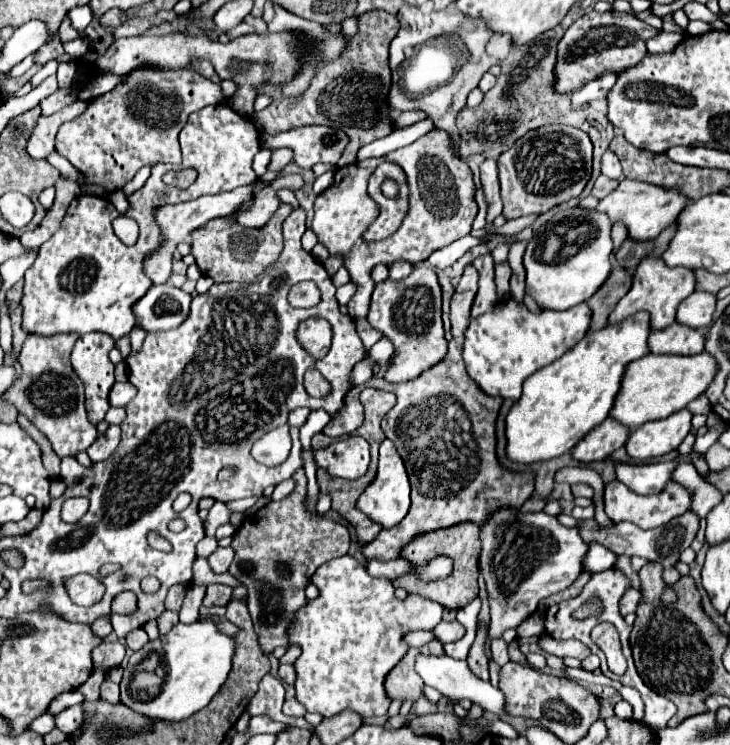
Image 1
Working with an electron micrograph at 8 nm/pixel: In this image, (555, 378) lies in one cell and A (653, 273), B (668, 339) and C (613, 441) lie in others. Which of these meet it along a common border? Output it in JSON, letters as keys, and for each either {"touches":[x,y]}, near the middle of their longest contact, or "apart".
{"A":{"touches":[634,314]},"B":{"touches":[647,343]},"C":{"touches":[589,433]}}

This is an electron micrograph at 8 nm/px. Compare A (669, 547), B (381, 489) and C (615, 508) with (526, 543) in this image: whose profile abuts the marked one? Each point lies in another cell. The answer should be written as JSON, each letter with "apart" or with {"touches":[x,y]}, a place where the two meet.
{"A":{"touches":[580,536]},"B":"apart","C":"apart"}

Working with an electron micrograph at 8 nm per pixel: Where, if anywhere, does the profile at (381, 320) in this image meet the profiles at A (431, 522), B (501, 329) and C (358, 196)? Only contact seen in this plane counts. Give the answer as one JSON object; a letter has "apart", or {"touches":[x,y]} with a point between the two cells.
{"A":{"touches":[421,373]},"B":"apart","C":{"touches":[370,301]}}

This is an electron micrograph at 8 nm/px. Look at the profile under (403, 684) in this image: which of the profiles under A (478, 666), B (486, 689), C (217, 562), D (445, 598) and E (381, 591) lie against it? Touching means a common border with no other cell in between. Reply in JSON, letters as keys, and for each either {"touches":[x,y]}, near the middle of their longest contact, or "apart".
{"A":"apart","B":{"touches":[418,673]},"C":"apart","D":"apart","E":{"touches":[389,672]}}

